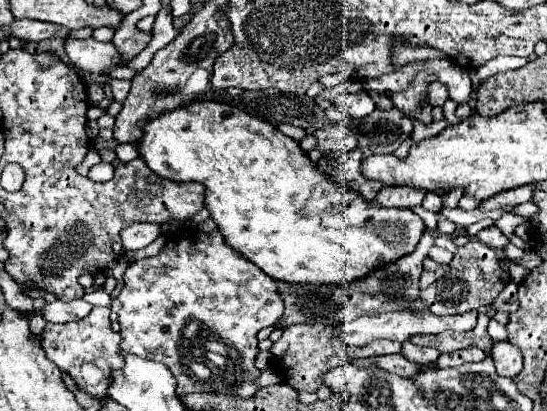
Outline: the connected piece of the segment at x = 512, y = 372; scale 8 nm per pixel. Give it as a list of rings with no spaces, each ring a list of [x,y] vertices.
[[[496,342],[492,348],[492,360],[500,376],[514,378],[522,370],[522,354],[510,342]]]

